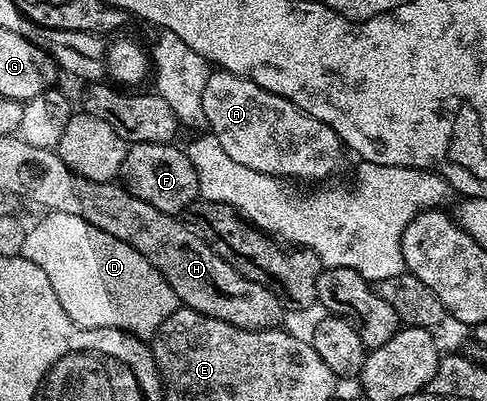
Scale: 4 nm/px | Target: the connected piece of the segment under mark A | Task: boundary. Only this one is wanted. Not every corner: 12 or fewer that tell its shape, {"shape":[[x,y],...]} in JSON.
{"shape":[[213,70],[207,130],[258,173],[324,179],[346,148],[322,121]]}

